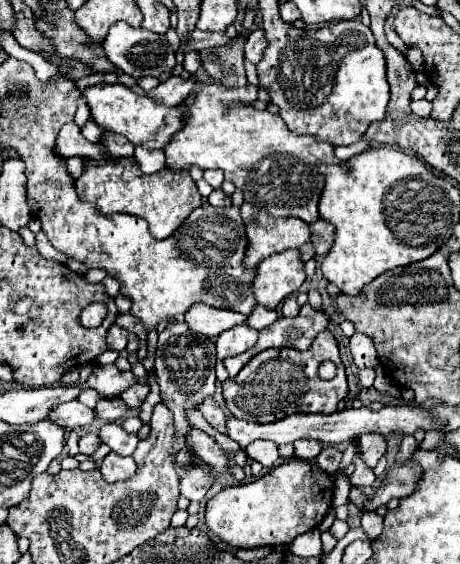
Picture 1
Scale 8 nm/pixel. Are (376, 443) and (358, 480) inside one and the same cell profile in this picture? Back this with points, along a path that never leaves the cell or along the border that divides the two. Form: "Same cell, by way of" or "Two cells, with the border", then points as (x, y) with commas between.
Two cells, with the border (360, 456), (362, 458), (362, 461), (366, 464), (366, 467), (373, 469)

